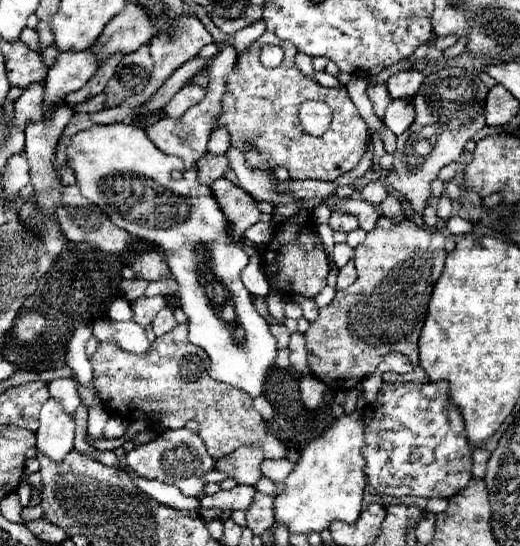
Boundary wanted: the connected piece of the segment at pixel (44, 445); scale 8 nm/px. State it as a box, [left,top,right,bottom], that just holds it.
[36,400,74,462]

